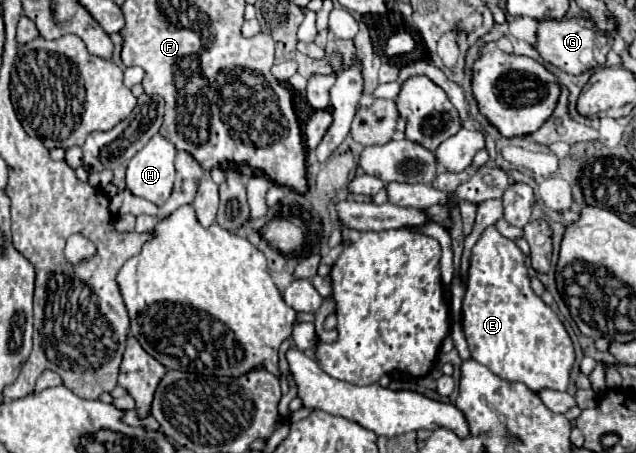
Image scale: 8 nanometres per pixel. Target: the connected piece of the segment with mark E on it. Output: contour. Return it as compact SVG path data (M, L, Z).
M487 226L471 250L471 268L467 278L467 292L463 298L463 332L471 350L471 358L487 366L493 374L509 382L523 382L529 390L557 390L565 392L569 386L569 374L575 362L573 342L557 318L557 314L533 292L525 266L525 256L519 246L497 232L495 226Z

